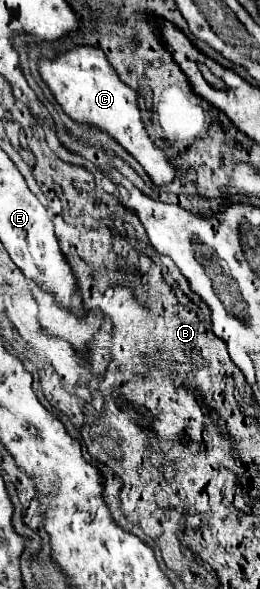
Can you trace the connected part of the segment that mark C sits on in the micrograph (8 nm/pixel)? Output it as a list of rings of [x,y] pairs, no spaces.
[[[79,46],[65,54],[59,54],[55,60],[41,60],[39,72],[45,84],[51,88],[55,100],[63,106],[63,110],[77,122],[95,124],[107,130],[135,160],[145,168],[145,172],[153,178],[157,186],[169,184],[175,178],[175,168],[165,156],[165,152],[151,144],[137,106],[137,96],[131,88],[127,88],[115,70],[111,70],[105,54],[99,48]]]

